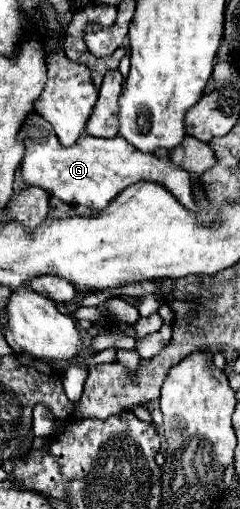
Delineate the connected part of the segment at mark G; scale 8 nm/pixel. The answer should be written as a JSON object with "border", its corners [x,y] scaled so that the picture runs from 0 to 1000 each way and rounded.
{"border":[[[129,222],[129,230],[104,238],[104,246],[79,257],[79,277],[104,285],[104,308],[96,308],[96,352],[113,363],[154,363],[179,367],[196,379],[263,391],[271,399],[329,399],[379,411],[438,411],[513,371],[529,371],[538,363],[563,363],[579,356],[638,356],[679,363],[696,375],[713,375],[713,383],[763,403],[788,407],[796,418],[821,418],[821,399],[804,387],[804,348],[738,328],[704,308],[646,308],[638,301],[596,301],[571,297],[538,277],[488,269],[463,273],[421,273],[421,269],[379,269],[379,265],[338,265],[338,273],[296,285],[296,289],[263,289],[221,257],[221,250],[171,234],[171,226]]]}

